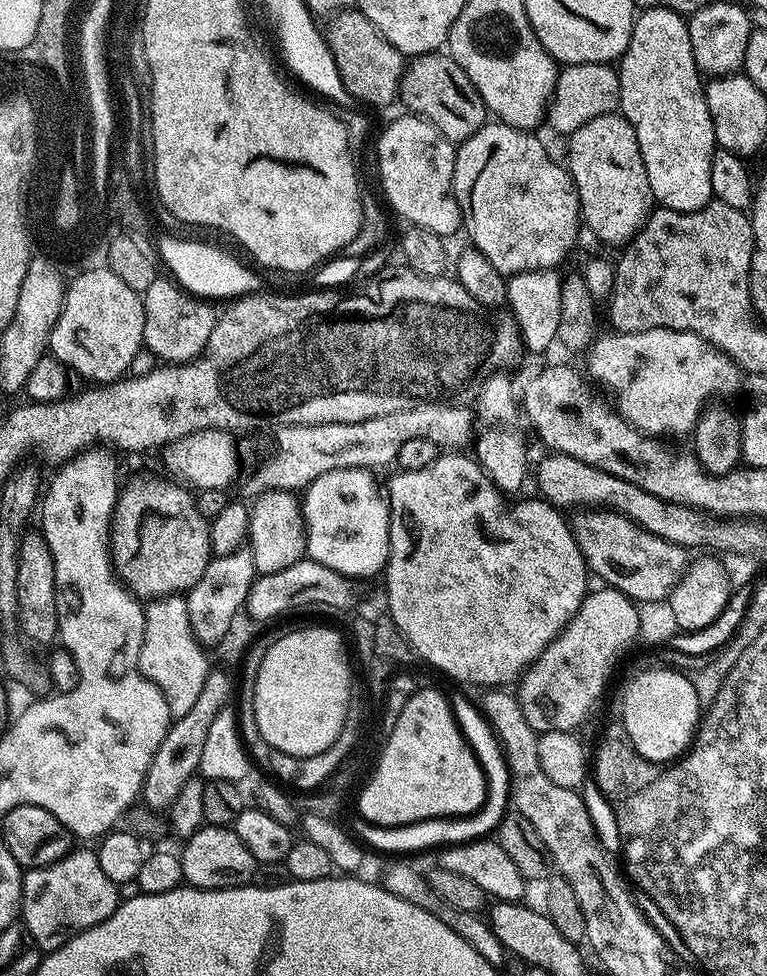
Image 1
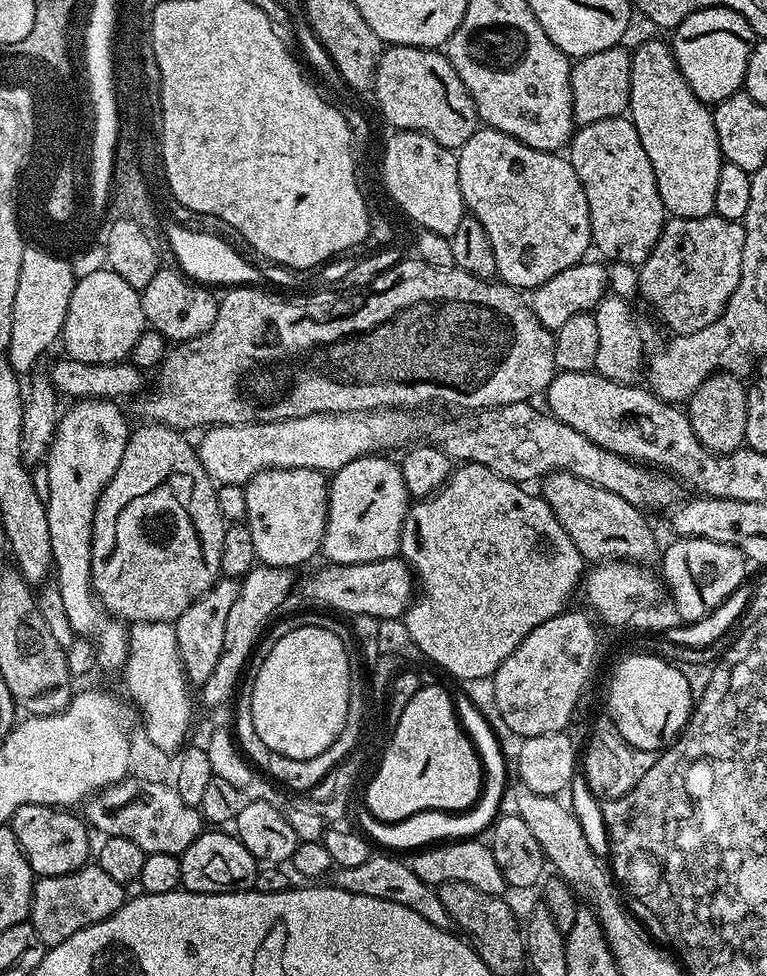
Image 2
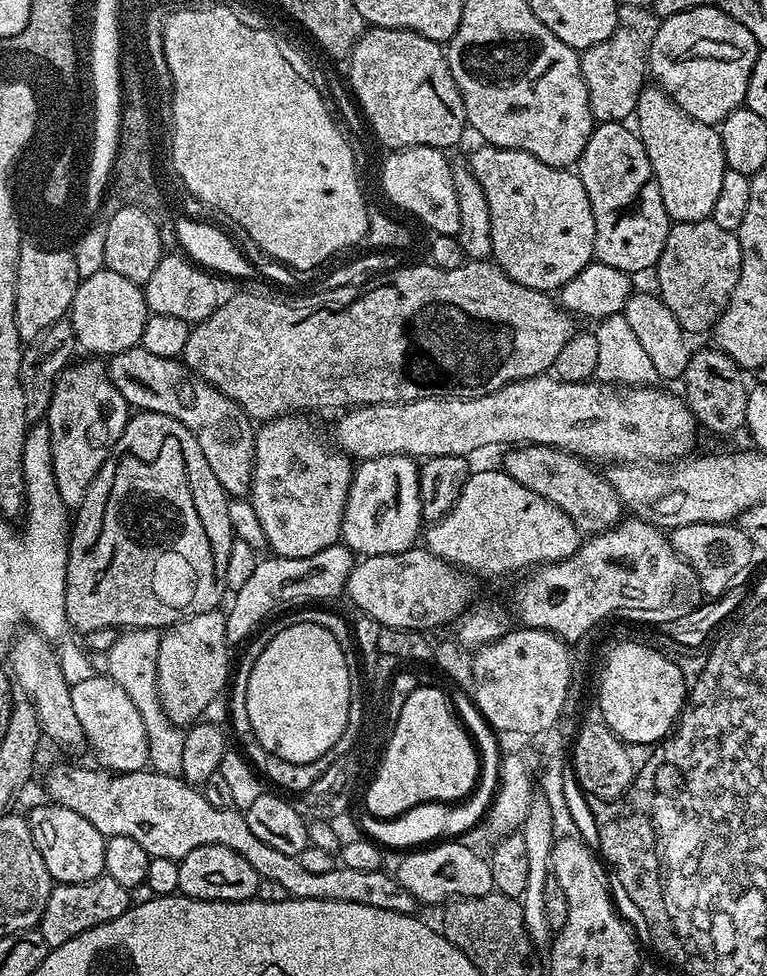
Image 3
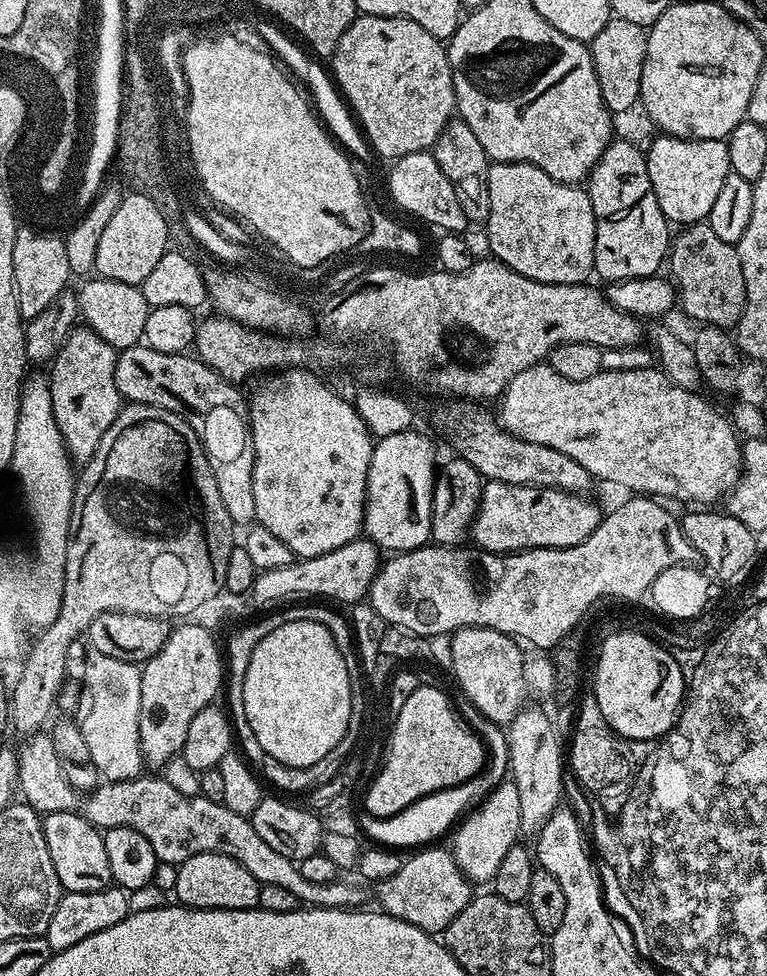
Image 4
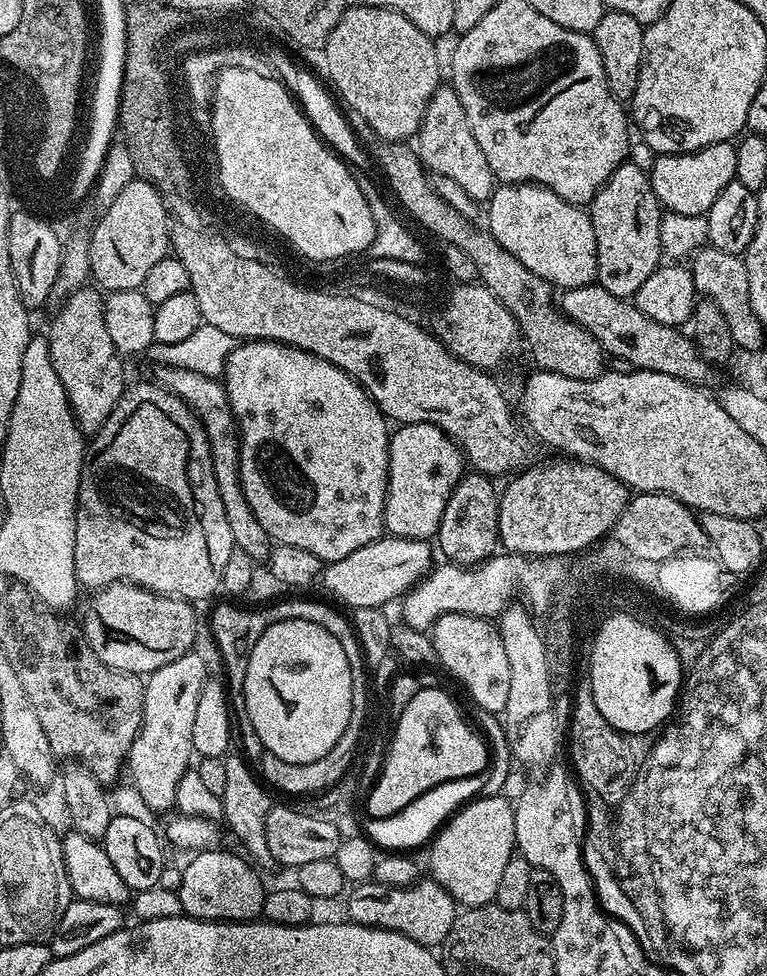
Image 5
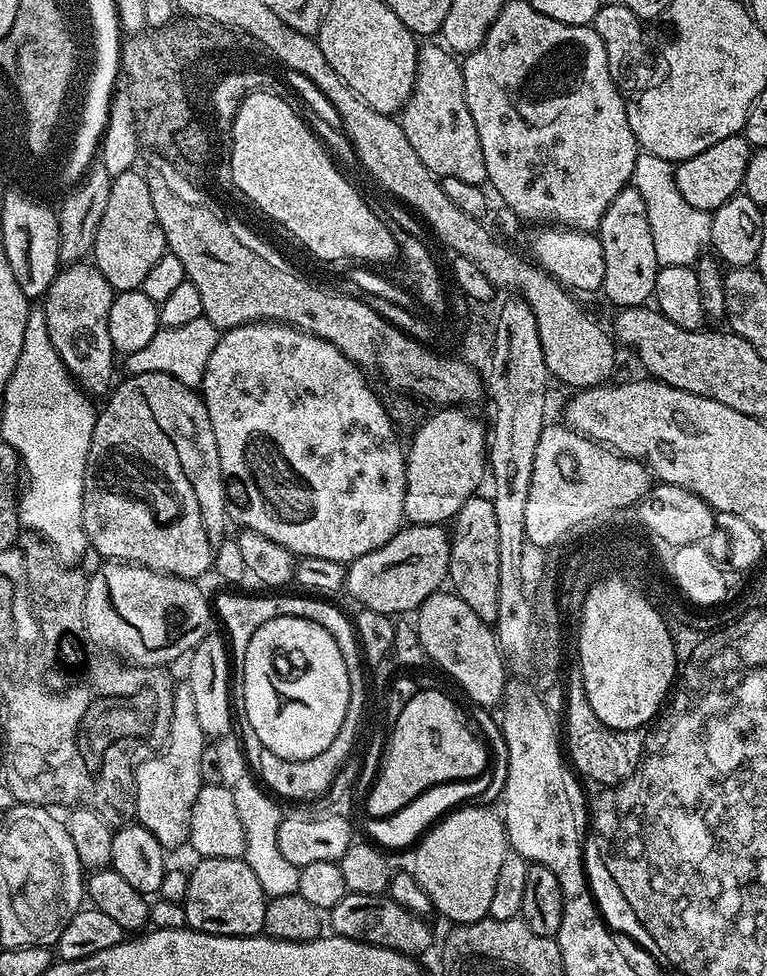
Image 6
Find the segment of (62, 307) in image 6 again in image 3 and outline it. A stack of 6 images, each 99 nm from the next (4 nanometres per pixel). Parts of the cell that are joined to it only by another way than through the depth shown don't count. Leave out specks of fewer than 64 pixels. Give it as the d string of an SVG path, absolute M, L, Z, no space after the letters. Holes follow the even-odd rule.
M84 359L88 360L69 364L58 378L46 417L52 443L54 482L58 482L58 494L62 494L62 502L69 510L79 508L82 498L86 498L90 482L94 482L112 447L122 438L130 415L126 398L122 398L110 382L105 361Z

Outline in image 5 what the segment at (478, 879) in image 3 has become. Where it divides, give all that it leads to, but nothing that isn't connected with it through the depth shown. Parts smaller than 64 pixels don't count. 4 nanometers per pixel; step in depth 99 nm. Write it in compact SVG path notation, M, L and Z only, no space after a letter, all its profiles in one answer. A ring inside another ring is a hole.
M421 878L408 888L391 888L375 882L357 884L347 893L347 900L347 919L351 923L406 934L406 938L433 950L443 945L446 934L450 934L450 926L454 926L458 915L454 897L431 878Z

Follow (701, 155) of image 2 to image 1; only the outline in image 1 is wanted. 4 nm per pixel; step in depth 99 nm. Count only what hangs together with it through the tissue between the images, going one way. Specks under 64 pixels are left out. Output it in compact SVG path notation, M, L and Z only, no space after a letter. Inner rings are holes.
M669 8L643 9L636 17L630 42L618 61L618 71L618 112L634 126L653 201L675 212L704 208L713 199L710 162L718 145L704 97L706 84L690 42L688 20Z

